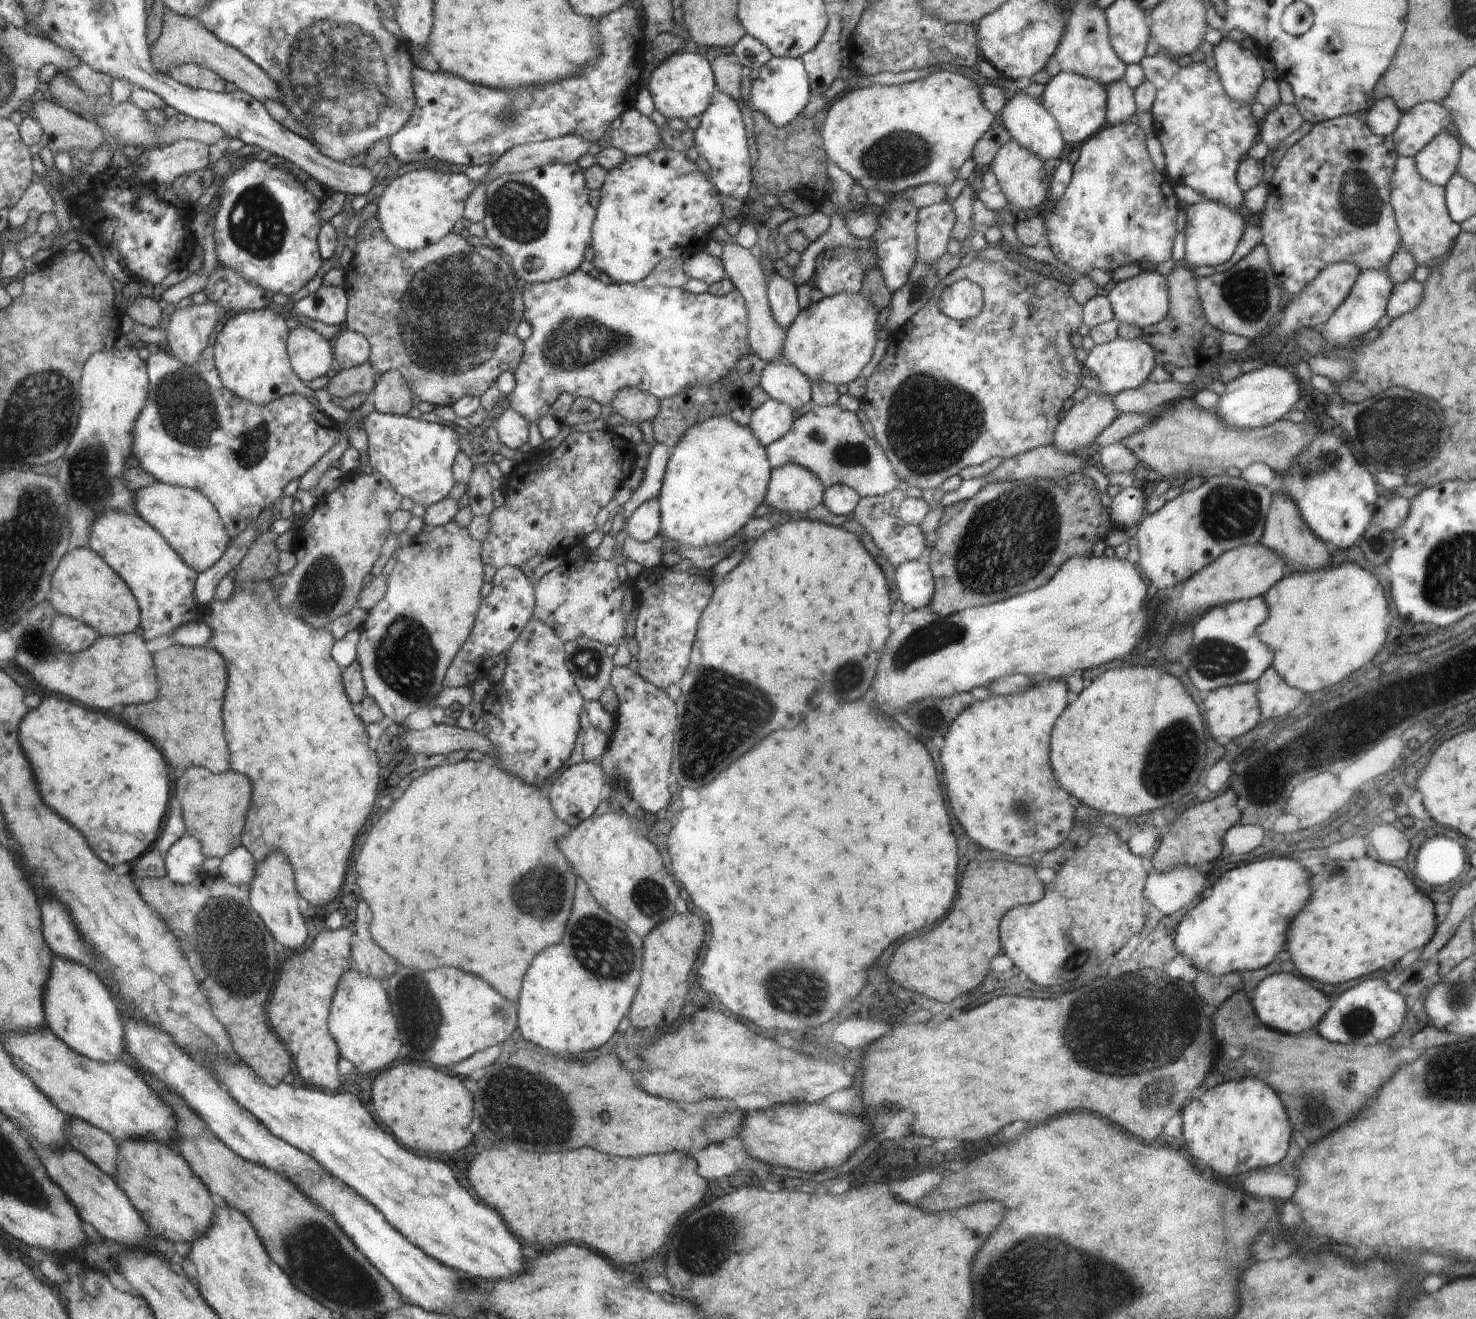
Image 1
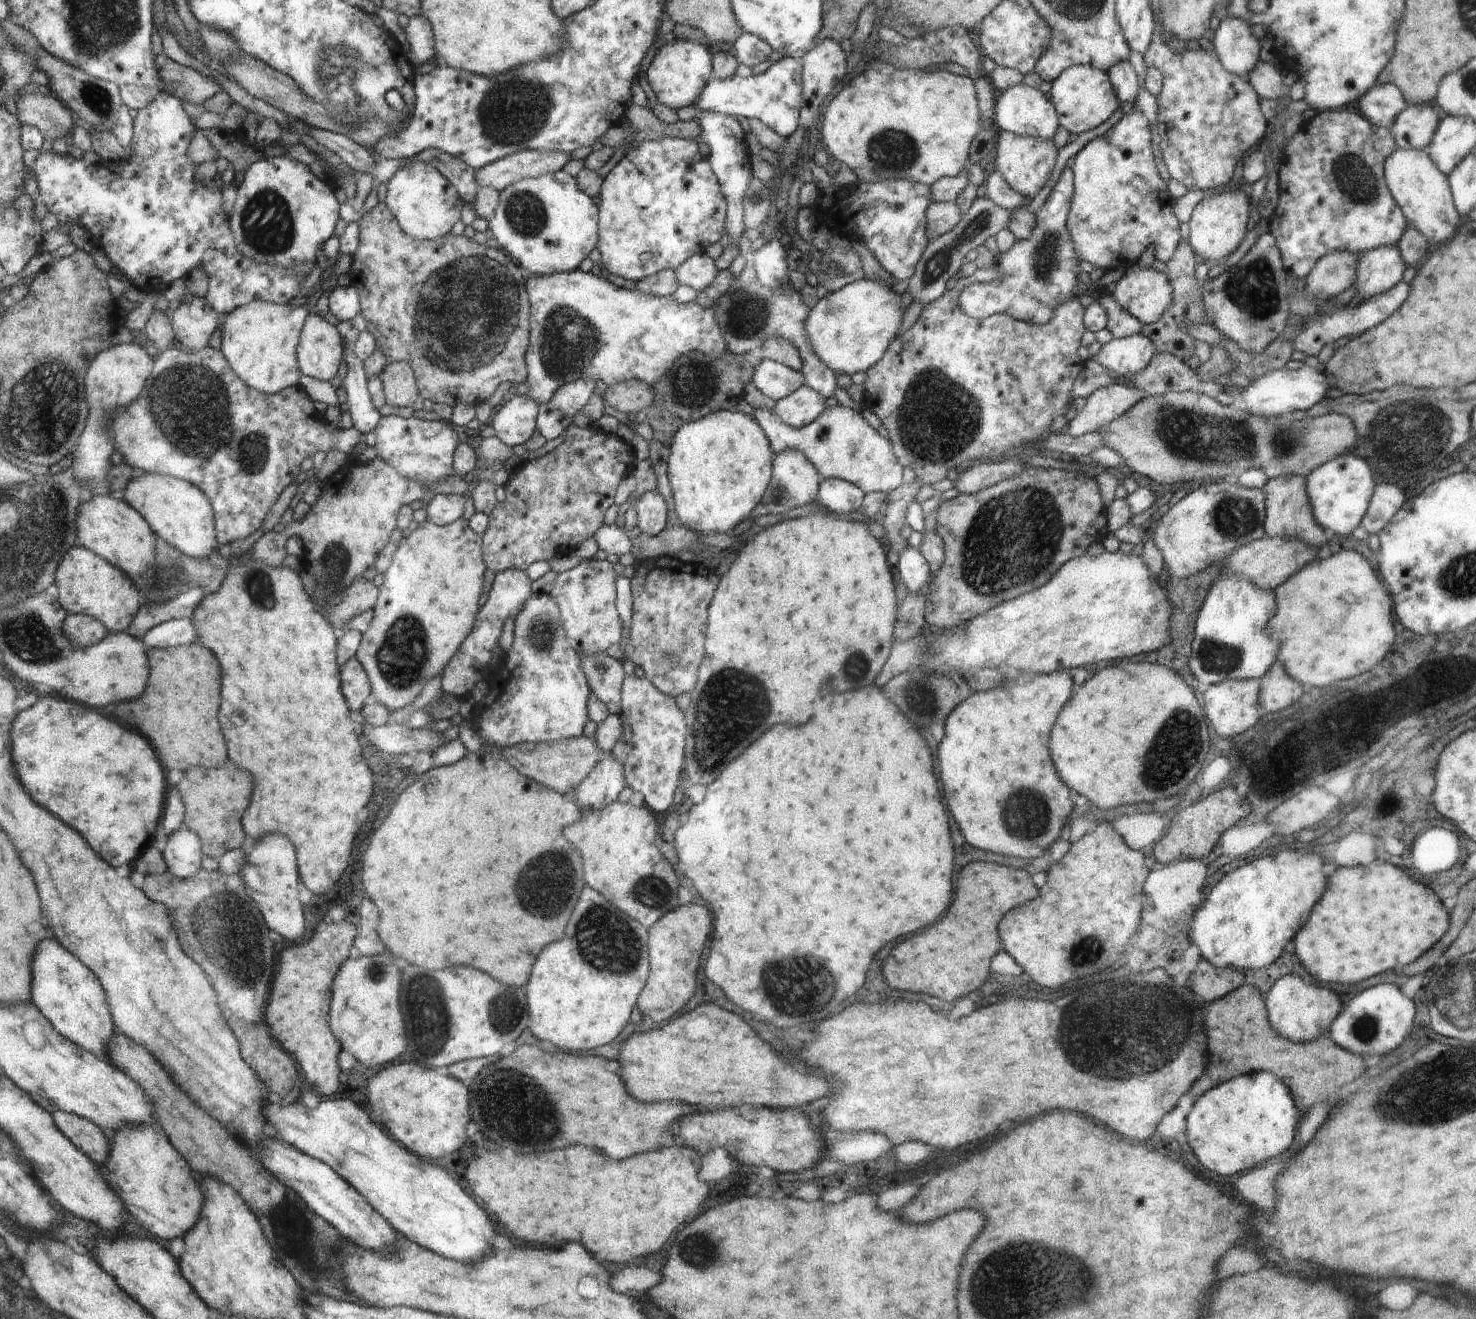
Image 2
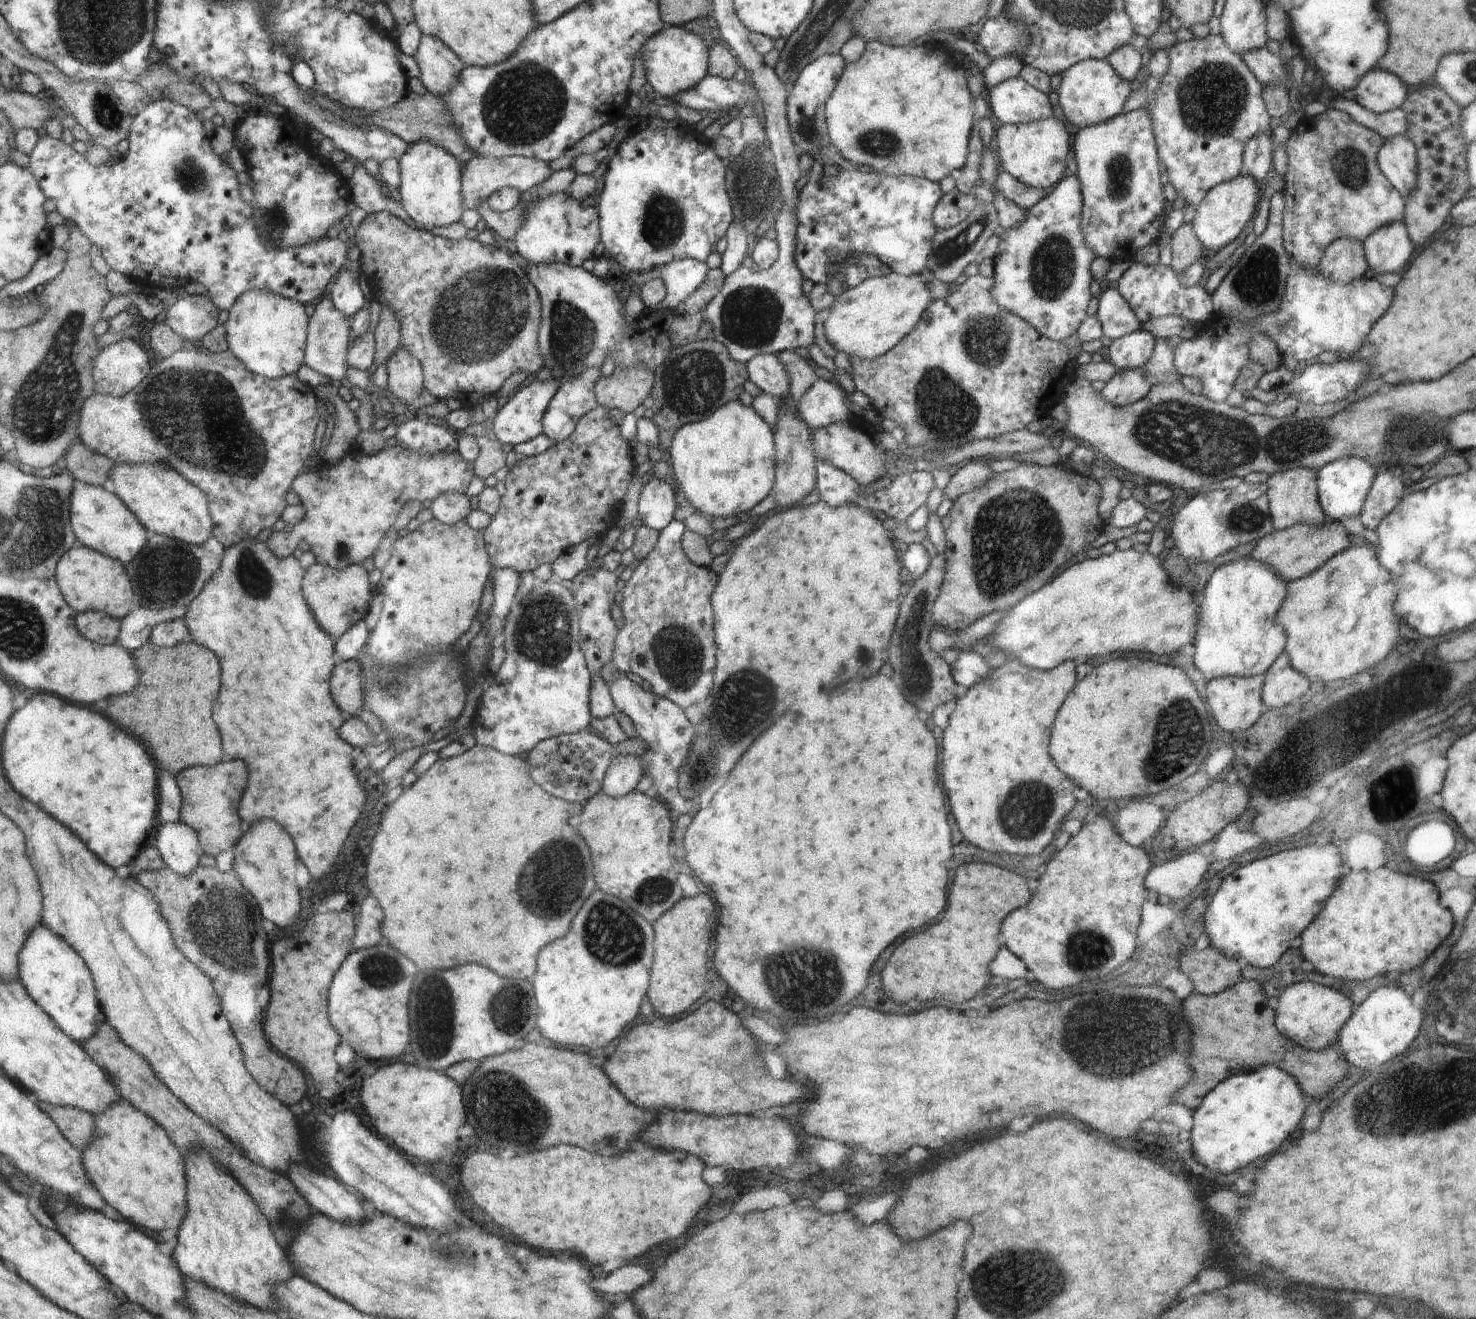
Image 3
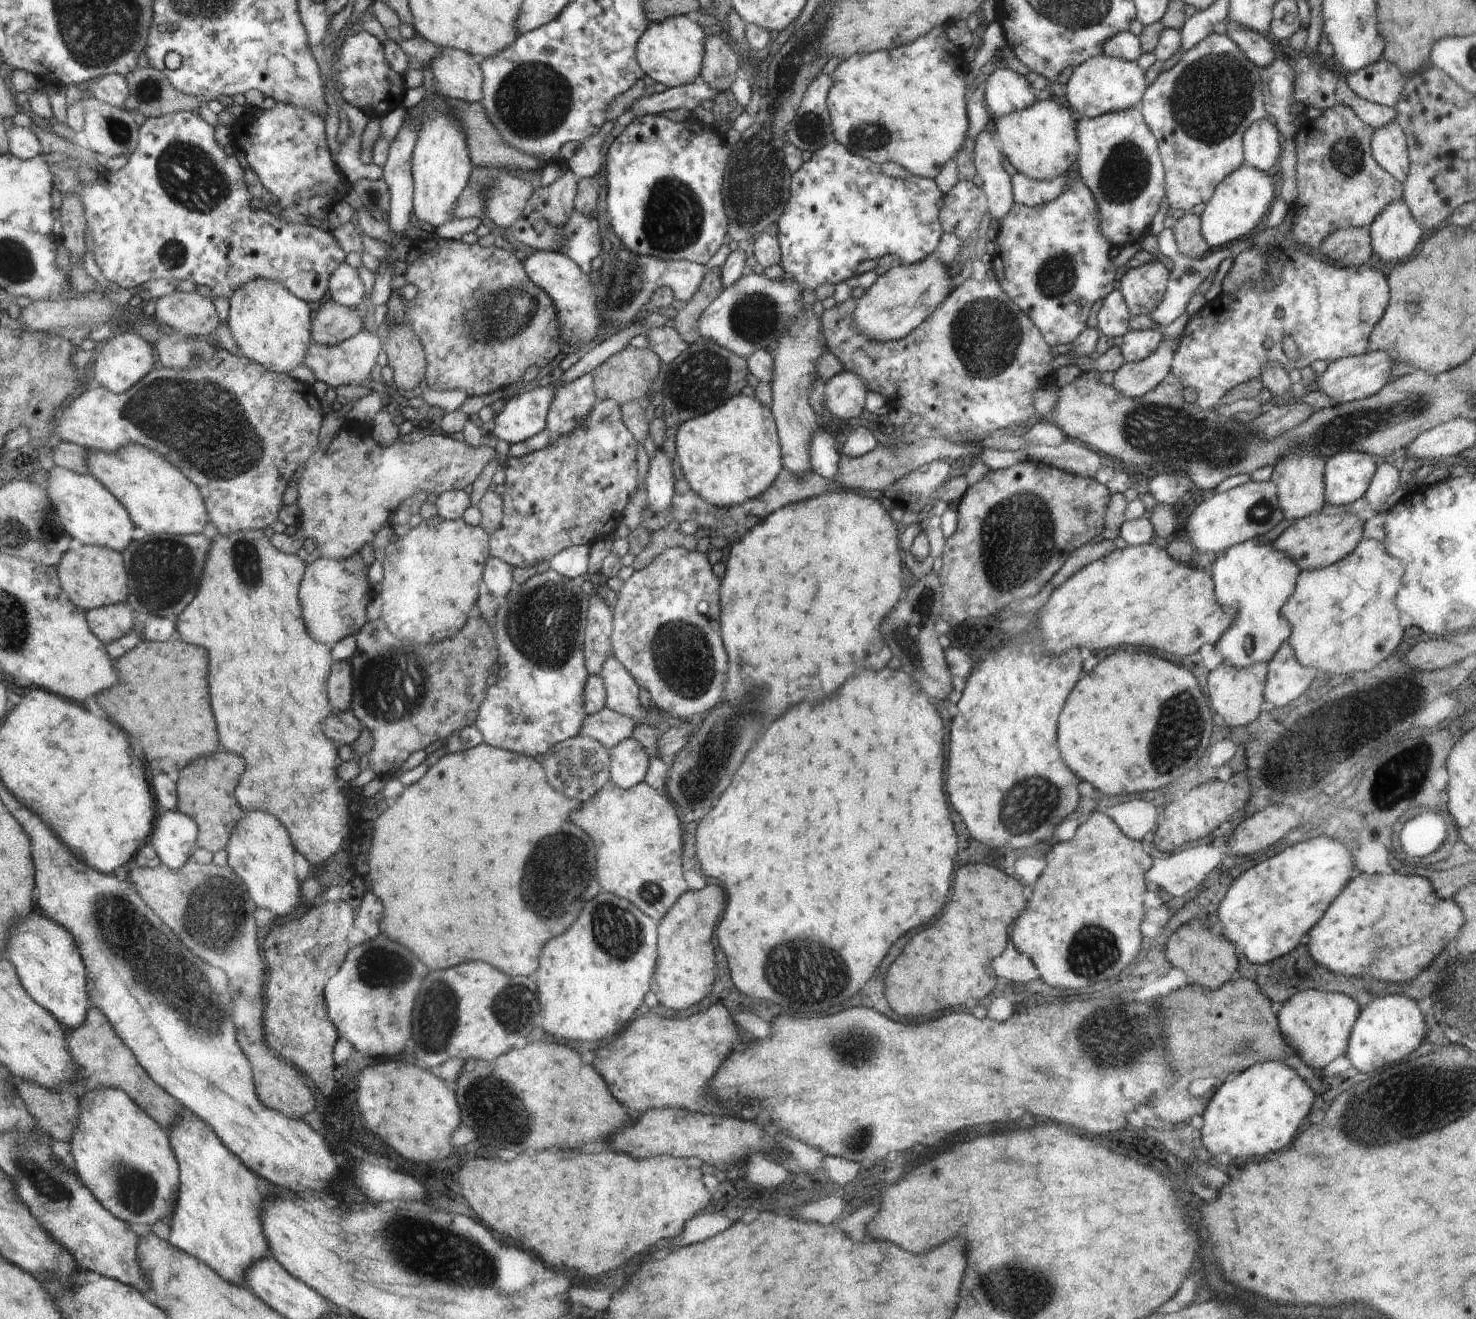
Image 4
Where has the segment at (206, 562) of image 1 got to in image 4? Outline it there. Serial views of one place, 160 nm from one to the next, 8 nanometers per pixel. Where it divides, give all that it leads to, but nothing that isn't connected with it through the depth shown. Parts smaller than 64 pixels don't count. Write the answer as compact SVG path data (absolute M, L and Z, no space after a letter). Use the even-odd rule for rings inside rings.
M130 443L116 452L86 450L89 450L86 461L88 474L101 481L121 501L138 533L202 533L209 522L209 515L200 489L161 453L138 443Z

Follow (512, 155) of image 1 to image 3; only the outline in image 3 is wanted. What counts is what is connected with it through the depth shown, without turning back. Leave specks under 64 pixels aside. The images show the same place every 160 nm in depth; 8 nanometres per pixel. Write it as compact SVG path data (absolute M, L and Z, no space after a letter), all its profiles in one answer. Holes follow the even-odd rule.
M520 155L500 157L480 157L474 156L469 161L463 163L464 173L464 205L467 209L479 210L483 201L487 200L491 194L503 188L517 188L522 194L541 182L548 180L553 173L547 162Z

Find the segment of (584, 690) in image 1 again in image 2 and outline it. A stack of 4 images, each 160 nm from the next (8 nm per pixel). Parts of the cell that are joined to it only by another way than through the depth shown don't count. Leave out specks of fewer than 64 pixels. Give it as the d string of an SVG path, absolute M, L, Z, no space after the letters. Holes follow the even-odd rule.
M606 651L580 654L581 667L588 677L592 694L608 706L609 712L622 712L621 686L626 674L622 663L610 657Z

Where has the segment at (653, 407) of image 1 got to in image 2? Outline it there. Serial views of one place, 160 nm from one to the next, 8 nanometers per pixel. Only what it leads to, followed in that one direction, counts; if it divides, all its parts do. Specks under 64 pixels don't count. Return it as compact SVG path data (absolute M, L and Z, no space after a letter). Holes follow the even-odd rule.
M630 380L606 388L603 401L606 406L620 410L624 414L636 414L651 407L654 402L652 387L640 380Z

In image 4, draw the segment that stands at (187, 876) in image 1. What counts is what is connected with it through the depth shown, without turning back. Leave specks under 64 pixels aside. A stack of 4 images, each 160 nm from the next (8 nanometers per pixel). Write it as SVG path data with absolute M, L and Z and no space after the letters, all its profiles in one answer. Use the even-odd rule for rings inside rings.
M177 808L160 810L151 845L162 864L176 870L188 862L198 836L198 827L190 816Z

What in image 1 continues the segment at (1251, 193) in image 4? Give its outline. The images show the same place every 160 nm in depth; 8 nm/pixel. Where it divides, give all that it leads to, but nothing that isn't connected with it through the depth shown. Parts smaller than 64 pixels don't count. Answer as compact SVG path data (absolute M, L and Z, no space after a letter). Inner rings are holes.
M1208 199L1188 205L1186 211L1186 224L1183 228L1186 234L1186 253L1183 263L1194 269L1204 265L1217 267L1230 260L1245 231L1247 220L1238 210Z

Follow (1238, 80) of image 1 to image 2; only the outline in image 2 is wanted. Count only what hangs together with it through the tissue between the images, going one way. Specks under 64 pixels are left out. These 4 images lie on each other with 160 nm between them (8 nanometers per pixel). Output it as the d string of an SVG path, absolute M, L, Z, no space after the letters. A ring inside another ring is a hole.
M1230 16L1220 22L1215 32L1211 47L1222 68L1231 75L1247 79L1260 60L1260 42L1252 36L1250 24Z

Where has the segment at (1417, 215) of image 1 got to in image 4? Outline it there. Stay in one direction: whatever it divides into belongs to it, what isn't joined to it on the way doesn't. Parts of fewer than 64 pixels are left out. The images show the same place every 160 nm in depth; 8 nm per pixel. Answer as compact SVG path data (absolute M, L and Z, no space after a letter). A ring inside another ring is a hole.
M1396 119L1373 129L1371 151L1374 160L1401 184L1409 171L1407 142Z

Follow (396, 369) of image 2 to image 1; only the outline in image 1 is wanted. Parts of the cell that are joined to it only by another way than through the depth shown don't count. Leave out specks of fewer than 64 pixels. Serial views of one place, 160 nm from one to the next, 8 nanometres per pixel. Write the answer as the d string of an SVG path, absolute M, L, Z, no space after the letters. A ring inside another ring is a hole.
M388 371L377 378L371 400L380 413L406 414L412 408L410 391L402 373Z

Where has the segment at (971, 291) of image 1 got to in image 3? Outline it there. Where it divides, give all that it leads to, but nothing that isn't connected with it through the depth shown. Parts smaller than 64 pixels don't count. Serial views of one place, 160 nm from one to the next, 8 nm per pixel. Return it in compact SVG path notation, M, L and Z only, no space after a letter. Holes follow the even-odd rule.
M1076 175L1064 176L1054 186L1054 190L1048 191L1038 204L1026 211L1022 223L1006 229L999 238L998 250L993 256L995 281L992 294L999 307L1019 316L1041 335L1053 341L1066 340L1077 332L1087 317L1086 308L1092 298L1090 284L1094 278L1090 273L1090 264L1096 256L1081 231L1082 209L1083 196L1079 178Z

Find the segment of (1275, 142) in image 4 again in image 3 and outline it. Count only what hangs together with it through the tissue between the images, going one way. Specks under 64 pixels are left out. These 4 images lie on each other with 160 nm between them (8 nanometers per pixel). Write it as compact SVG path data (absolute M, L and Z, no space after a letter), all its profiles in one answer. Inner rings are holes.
M1260 133L1245 143L1243 150L1243 175L1251 176L1263 184L1273 169L1273 140L1269 133Z

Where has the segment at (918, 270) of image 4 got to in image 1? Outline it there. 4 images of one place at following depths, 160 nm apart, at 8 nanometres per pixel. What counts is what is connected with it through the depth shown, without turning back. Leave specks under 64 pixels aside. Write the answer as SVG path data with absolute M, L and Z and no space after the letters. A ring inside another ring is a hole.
M840 293L831 297L824 297L817 303L810 303L806 308L801 309L794 322L786 328L783 355L787 358L788 364L798 367L811 383L821 383L822 381L839 384L850 384L856 380L862 372L862 368L870 362L874 354L874 346L878 340L878 310L873 300L862 294Z

